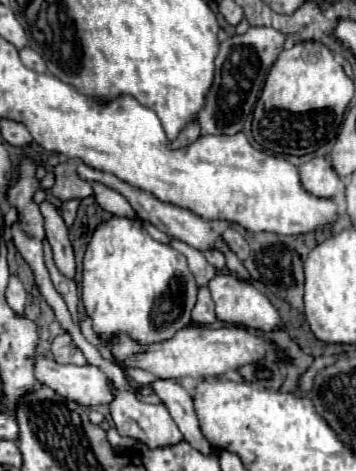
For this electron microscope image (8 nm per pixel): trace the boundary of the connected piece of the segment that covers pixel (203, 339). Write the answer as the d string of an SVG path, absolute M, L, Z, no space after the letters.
M186 326L178 330L172 338L154 344L140 344L138 340L126 334L114 334L110 340L112 356L124 368L142 368L158 378L184 378L190 376L194 380L206 376L222 376L226 370L236 370L246 362L254 362L254 358L266 356L266 352L276 354L272 344L266 344L262 338L250 334L244 328L206 328L206 326Z

